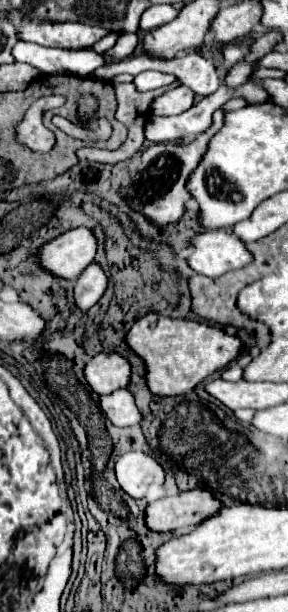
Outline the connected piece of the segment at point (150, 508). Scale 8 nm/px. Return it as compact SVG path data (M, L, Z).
M202 488L180 492L146 506L146 526L154 532L182 534L220 510L220 502Z

